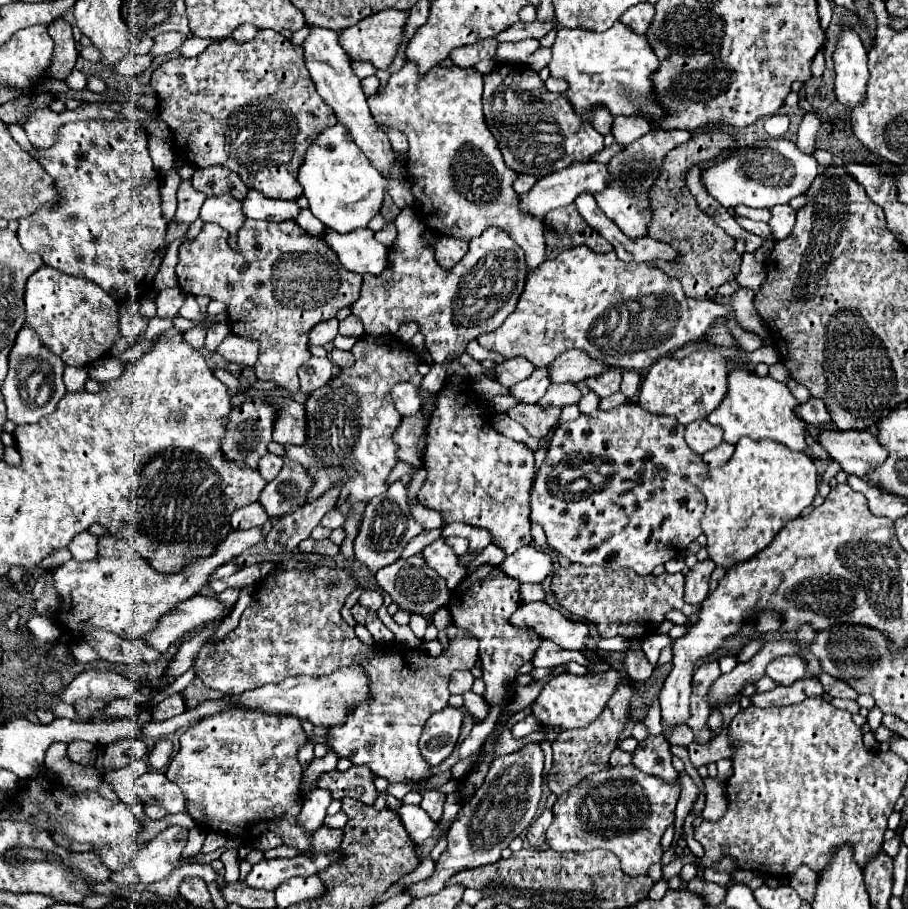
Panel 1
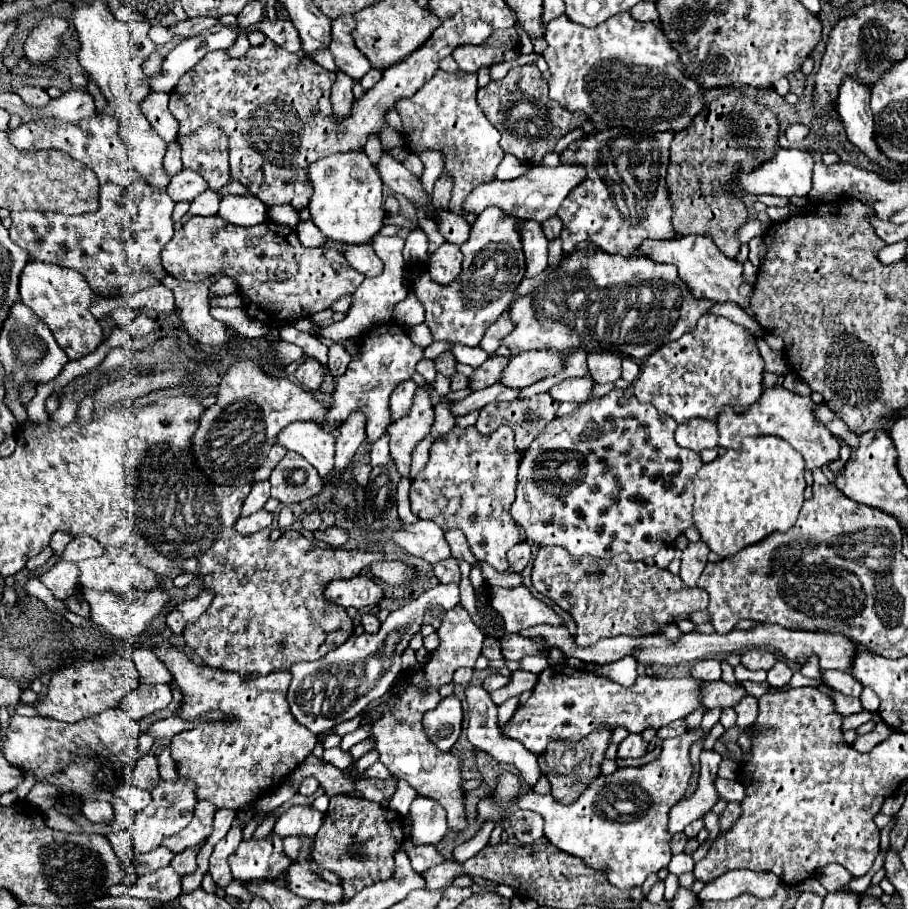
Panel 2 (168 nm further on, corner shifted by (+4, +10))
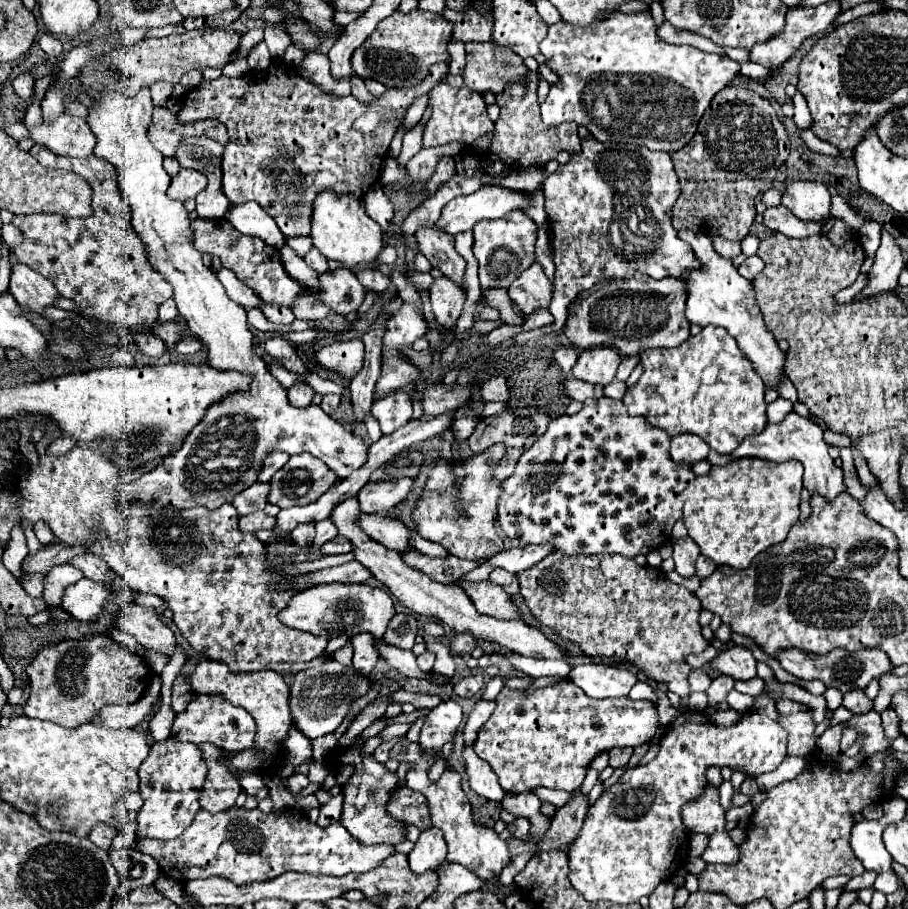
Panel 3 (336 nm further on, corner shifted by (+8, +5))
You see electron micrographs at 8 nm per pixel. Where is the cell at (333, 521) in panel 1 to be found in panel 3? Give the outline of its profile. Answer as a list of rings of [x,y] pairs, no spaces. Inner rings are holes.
[[[322,520],[322,522],[316,524],[316,540],[314,540],[314,546],[320,548],[322,544],[332,542],[336,536],[338,536],[338,528],[334,526],[334,522],[332,520]]]

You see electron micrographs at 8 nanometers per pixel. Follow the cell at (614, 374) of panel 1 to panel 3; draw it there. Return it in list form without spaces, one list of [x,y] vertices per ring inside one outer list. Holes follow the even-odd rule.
[[[588,348],[578,356],[572,376],[590,384],[606,386],[614,380],[620,364],[620,354],[612,348]]]

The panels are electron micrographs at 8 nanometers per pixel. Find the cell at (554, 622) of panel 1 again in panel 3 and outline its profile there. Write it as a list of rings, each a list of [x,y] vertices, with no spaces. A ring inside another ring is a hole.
[[[458,580],[456,584],[468,594],[468,598],[474,602],[478,612],[500,618],[500,620],[518,620],[520,618],[518,608],[512,604],[512,600],[502,590],[502,586],[496,586],[490,580],[484,580],[484,582]],[[496,612],[504,612],[504,614],[496,614]]]

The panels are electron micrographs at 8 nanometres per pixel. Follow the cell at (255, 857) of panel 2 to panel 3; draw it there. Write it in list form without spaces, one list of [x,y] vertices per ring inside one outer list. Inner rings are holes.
[[[230,806],[228,810],[218,814],[200,810],[192,826],[182,836],[174,840],[136,838],[130,848],[152,856],[158,862],[160,870],[178,882],[186,882],[190,878],[220,876],[234,882],[236,886],[246,886],[250,882],[266,882],[290,870],[330,876],[364,872],[372,870],[374,866],[378,866],[378,862],[382,862],[394,852],[394,848],[386,844],[358,844],[358,840],[350,838],[348,830],[340,822],[320,828],[318,824],[308,822],[306,816],[296,818],[292,812],[248,812],[244,806]]]

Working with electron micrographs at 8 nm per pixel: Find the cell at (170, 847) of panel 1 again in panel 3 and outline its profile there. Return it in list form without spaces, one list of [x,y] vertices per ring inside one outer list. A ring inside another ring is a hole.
[[[170,736],[162,742],[154,742],[150,746],[148,758],[140,766],[140,794],[144,798],[144,806],[138,812],[138,836],[172,840],[180,836],[196,812],[200,810],[198,798],[204,790],[208,766],[202,758],[202,750],[198,744],[180,742],[176,736]]]

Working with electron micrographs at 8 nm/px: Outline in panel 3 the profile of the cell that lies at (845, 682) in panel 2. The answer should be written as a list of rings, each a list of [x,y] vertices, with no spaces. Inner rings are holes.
[[[862,690],[846,692],[842,706],[848,708],[848,710],[852,710],[854,714],[866,714],[866,712],[872,712],[874,710],[874,702]]]

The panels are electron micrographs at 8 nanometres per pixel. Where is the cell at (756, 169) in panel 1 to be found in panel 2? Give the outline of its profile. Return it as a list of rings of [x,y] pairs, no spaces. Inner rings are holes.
[[[778,147],[776,155],[762,163],[760,167],[752,169],[752,171],[736,171],[736,181],[732,183],[732,187],[736,191],[744,191],[750,195],[762,195],[762,193],[770,193],[770,195],[782,195],[782,197],[806,197],[812,189],[812,157],[808,151],[802,149],[790,149],[790,147]]]

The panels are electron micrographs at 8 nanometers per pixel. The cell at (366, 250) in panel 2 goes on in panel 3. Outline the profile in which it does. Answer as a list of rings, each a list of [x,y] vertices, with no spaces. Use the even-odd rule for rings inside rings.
[[[364,268],[364,270],[360,270],[356,276],[358,276],[358,280],[362,282],[362,286],[364,286],[368,292],[384,294],[384,290],[390,288],[390,278],[388,278],[384,272],[380,272],[380,270]]]

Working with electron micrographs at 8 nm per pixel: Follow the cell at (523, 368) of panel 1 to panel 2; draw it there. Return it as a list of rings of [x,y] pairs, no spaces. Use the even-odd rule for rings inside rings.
[[[494,355],[494,357],[490,357],[486,363],[482,363],[476,371],[474,371],[474,375],[470,377],[470,389],[482,389],[482,387],[488,387],[488,385],[494,385],[494,383],[498,383],[500,381],[500,377],[502,377],[502,371],[504,371],[504,367],[508,365],[508,361],[510,361],[510,357],[498,357],[498,355]]]

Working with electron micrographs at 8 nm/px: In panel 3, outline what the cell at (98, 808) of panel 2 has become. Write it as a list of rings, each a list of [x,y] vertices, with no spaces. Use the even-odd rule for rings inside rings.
[[[98,824],[98,826],[94,826],[94,830],[90,832],[88,838],[90,838],[98,848],[102,848],[102,850],[110,850],[114,834],[116,834],[114,828],[110,828],[110,826],[106,826],[106,824]]]

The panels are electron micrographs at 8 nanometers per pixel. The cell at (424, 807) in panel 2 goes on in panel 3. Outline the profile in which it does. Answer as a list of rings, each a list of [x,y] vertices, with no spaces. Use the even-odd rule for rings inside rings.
[[[438,828],[422,830],[414,850],[408,854],[410,870],[422,874],[426,870],[436,870],[446,860],[446,842]]]

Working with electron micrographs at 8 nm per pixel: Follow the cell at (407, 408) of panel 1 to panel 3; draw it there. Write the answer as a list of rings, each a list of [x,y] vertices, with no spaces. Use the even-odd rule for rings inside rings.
[[[392,392],[388,396],[376,398],[372,404],[372,416],[378,420],[382,434],[392,434],[402,428],[412,416],[412,402],[406,392]]]

